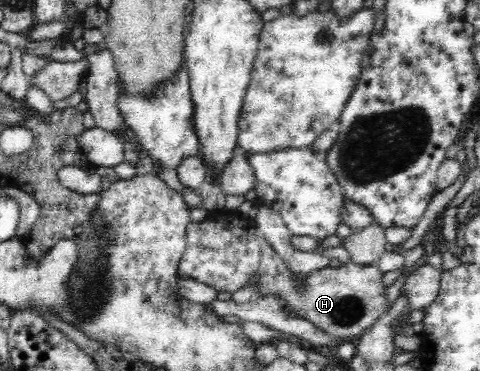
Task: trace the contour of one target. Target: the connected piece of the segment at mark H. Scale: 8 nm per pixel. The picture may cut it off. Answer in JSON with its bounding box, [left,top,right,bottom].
[177,211,386,342]

